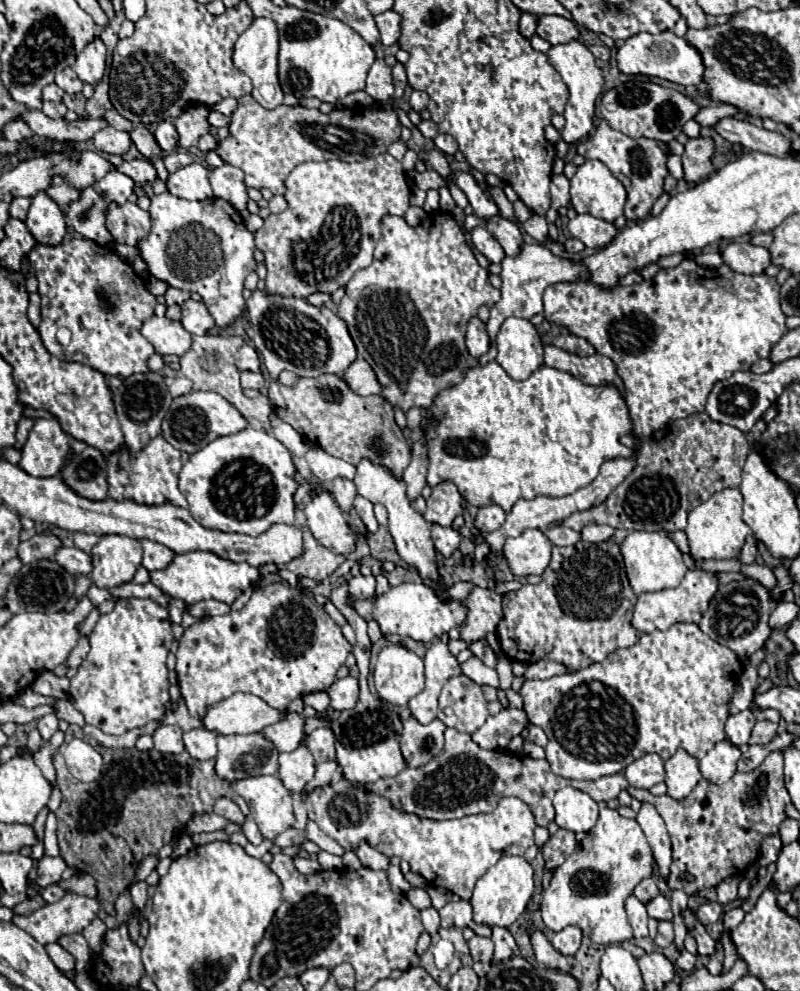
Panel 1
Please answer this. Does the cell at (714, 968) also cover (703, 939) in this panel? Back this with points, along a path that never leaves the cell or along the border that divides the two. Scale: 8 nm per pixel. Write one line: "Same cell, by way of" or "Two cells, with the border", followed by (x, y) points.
Two cells, with the border (710, 957), (712, 955), (715, 955), (719, 940)

